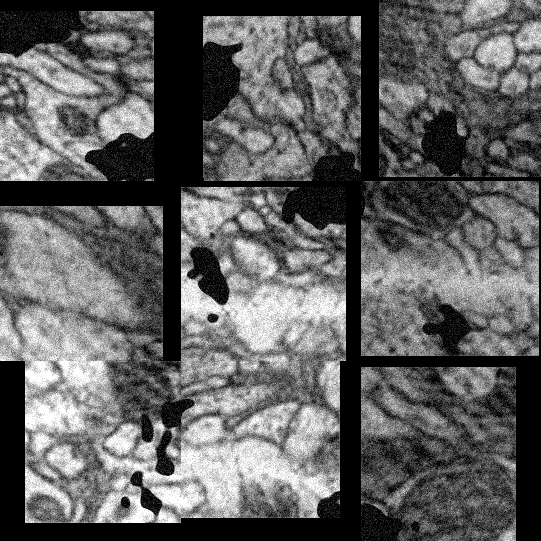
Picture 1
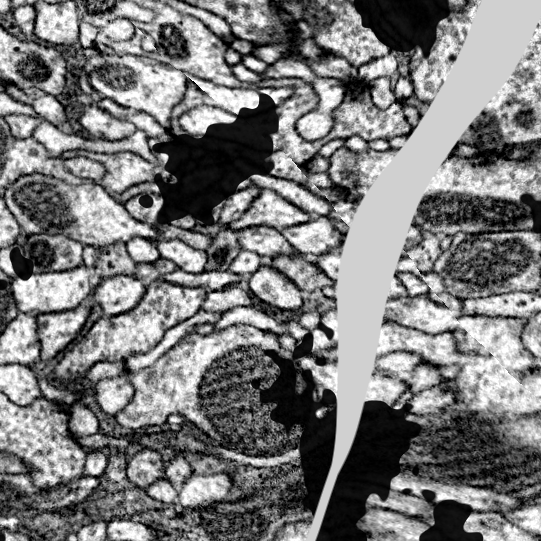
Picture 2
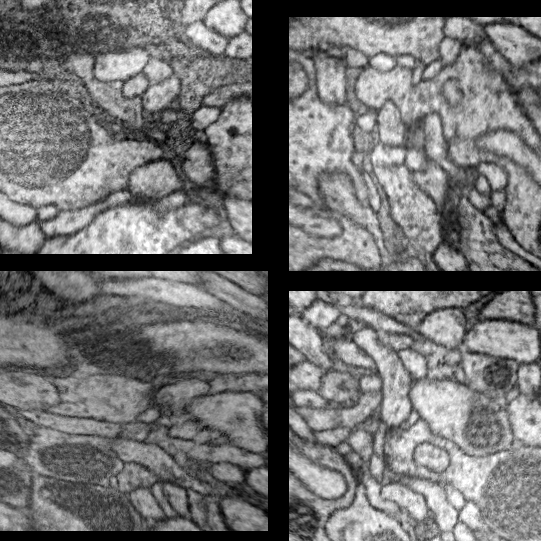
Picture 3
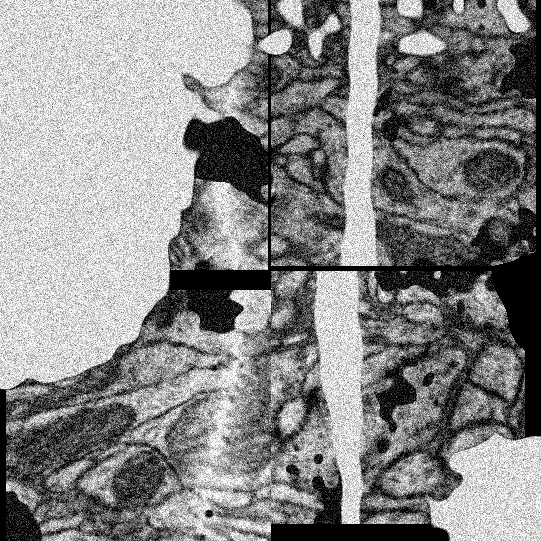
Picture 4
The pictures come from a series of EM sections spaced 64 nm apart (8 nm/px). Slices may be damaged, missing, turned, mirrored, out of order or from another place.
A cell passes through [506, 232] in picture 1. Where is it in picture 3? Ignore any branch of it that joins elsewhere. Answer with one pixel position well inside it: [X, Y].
[154, 458]

